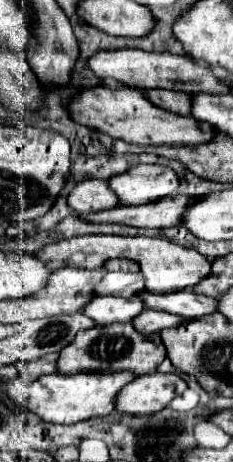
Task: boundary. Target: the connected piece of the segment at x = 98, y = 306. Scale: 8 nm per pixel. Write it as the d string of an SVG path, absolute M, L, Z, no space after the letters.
M94 297L86 307L82 307L82 313L94 319L96 325L106 325L106 323L128 323L132 321L140 311L144 309L144 303L138 297Z

